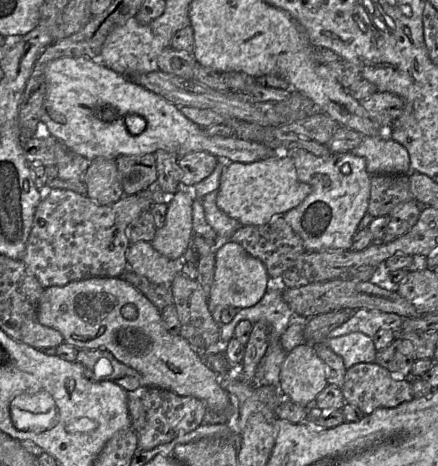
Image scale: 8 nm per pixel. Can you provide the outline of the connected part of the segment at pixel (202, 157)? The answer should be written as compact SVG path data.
M207 151L189 152L179 158L181 186L191 188L208 177L217 165L218 157Z

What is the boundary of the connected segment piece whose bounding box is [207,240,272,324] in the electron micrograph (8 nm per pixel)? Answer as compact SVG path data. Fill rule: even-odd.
M220 241L220 246L215 252L214 280L207 297L208 308L215 322L221 323L222 311L227 307L242 309L254 306L270 286L272 280L261 260L250 255L238 243Z

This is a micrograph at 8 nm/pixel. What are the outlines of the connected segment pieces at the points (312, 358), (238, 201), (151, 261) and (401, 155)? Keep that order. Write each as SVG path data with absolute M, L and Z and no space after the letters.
M312 344L293 348L285 357L280 371L280 391L293 402L310 407L328 385L326 368Z
M277 152L274 156L252 163L227 162L217 190L217 206L243 226L262 225L297 207L312 192L308 183L301 182L292 157Z
M139 241L130 244L127 252L127 267L156 284L172 285L179 272L179 263L156 251L151 242Z
M366 136L360 145L350 152L366 160L370 175L408 174L411 171L407 149L386 136Z

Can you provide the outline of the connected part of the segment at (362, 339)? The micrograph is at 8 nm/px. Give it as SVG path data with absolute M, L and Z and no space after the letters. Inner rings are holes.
M352 332L325 341L326 345L342 357L346 369L358 363L375 362L377 350L373 338L361 332Z

